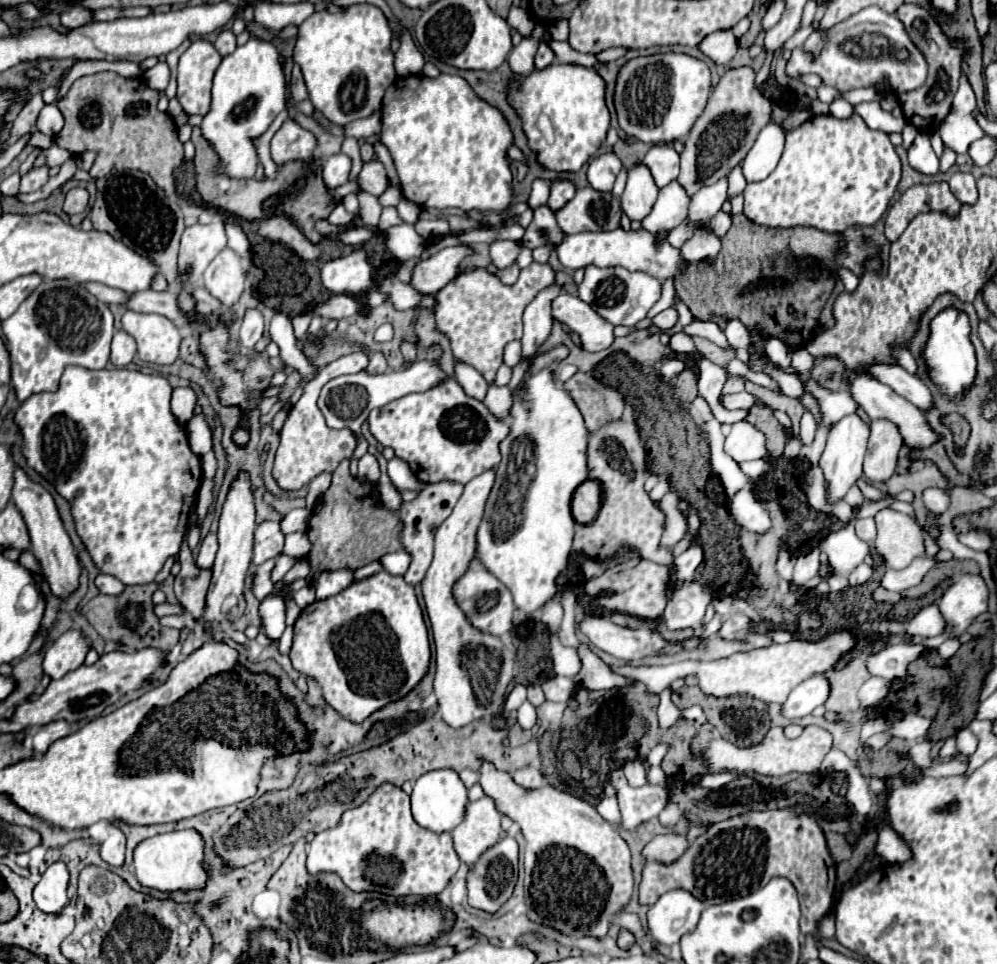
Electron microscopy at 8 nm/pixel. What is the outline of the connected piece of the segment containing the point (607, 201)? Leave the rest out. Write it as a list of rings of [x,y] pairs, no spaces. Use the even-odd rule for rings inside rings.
[[[593,187],[577,189],[575,197],[555,213],[559,227],[567,233],[613,231],[621,223],[621,201],[613,193],[595,191]]]

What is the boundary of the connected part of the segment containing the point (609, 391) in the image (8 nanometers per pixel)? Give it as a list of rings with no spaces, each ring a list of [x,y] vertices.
[[[575,373],[563,383],[563,389],[571,395],[571,399],[575,399],[575,405],[579,407],[589,431],[597,431],[607,421],[623,415],[623,395],[591,375]]]

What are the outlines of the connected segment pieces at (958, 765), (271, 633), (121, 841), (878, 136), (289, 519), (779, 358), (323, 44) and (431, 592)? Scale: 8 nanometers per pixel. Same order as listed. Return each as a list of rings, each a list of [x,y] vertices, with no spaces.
[[[939,761],[937,765],[921,769],[921,773],[931,777],[947,777],[947,775],[963,775],[965,769],[967,769],[967,763],[961,763],[961,761]]]
[[[277,581],[273,583],[273,593],[261,599],[259,603],[259,615],[261,615],[261,627],[271,639],[279,639],[285,631],[285,611],[287,611],[287,599],[291,599],[291,585]]]
[[[109,825],[109,837],[101,843],[101,859],[113,867],[125,863],[125,835],[115,825]]]
[[[815,115],[791,129],[773,173],[743,191],[743,213],[757,225],[771,229],[817,227],[843,233],[853,225],[873,225],[887,211],[901,179],[901,163],[887,133],[869,129],[859,115],[837,119]]]
[[[293,509],[281,519],[281,531],[283,535],[295,531],[307,531],[307,521],[309,521],[309,509]]]
[[[772,337],[764,339],[764,348],[769,358],[781,367],[788,367],[791,364],[792,349],[788,348],[780,339]]]
[[[349,5],[339,13],[313,13],[299,25],[293,63],[301,67],[309,99],[317,111],[337,125],[347,125],[379,109],[387,87],[395,81],[391,27],[375,5]]]
[[[495,469],[477,475],[465,485],[453,513],[439,525],[435,533],[433,563],[421,583],[425,609],[429,615],[433,641],[435,641],[435,695],[437,713],[453,729],[465,727],[471,721],[489,717],[495,719],[505,713],[505,691],[513,679],[515,647],[511,639],[481,633],[469,625],[463,611],[453,599],[453,583],[467,571],[469,561],[475,557],[475,533],[483,517],[485,501],[495,481]]]

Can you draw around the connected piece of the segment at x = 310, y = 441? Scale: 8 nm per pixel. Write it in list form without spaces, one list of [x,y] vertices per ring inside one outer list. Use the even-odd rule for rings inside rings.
[[[361,351],[357,353],[349,353],[343,355],[339,359],[335,359],[333,363],[329,363],[319,375],[315,375],[305,387],[303,387],[303,395],[301,399],[291,407],[285,425],[281,429],[281,443],[277,447],[275,453],[275,463],[273,463],[273,477],[277,481],[277,485],[283,491],[297,491],[305,485],[309,485],[317,475],[329,471],[333,473],[335,467],[343,461],[349,459],[357,447],[357,437],[353,431],[347,429],[331,429],[327,427],[323,413],[317,407],[317,395],[321,391],[321,387],[339,375],[347,375],[347,373],[357,373],[361,369],[365,369],[369,363],[369,357]]]

